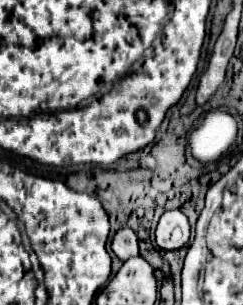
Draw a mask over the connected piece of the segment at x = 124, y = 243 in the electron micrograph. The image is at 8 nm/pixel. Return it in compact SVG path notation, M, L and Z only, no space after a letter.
M125 227L121 231L117 231L117 235L113 237L111 241L111 249L113 253L121 259L121 261L127 261L131 257L137 257L139 255L139 245L137 245L137 235L133 229Z

